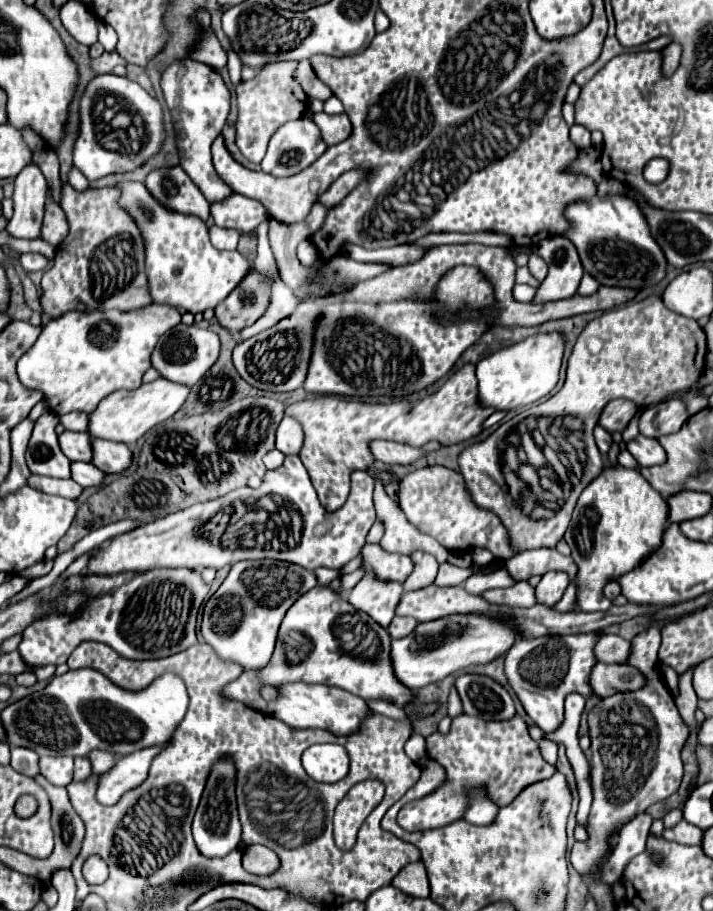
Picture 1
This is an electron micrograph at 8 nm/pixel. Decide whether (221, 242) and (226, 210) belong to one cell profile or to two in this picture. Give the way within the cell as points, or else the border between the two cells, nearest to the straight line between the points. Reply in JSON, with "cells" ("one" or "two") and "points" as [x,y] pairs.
{"cells":"two","points":[[216,224],[222,228],[236,229],[237,231],[240,231],[240,234]]}

